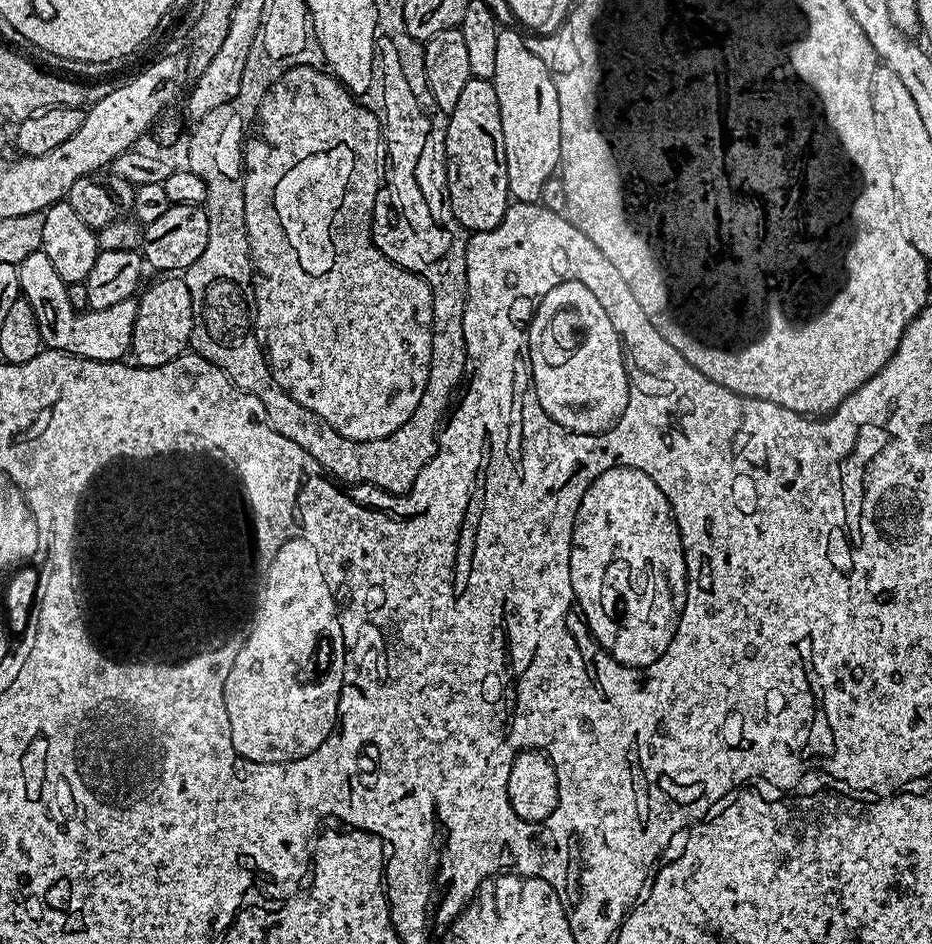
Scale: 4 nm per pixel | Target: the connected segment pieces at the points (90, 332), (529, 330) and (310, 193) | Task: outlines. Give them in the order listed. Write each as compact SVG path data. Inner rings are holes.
M42 250L30 253L20 261L20 290L33 308L43 343L49 349L81 356L84 360L110 360L120 362L132 347L132 327L136 317L135 299L129 298L98 311L77 311L67 297L68 285L50 266L50 258Z
M564 276L564 280L556 280L556 284L551 284L548 292L532 304L531 314L524 320L524 360L528 360L528 388L532 388L532 396L536 396L540 416L544 416L548 424L556 424L564 436L578 432L586 438L610 436L620 424L628 424L632 380L636 380L640 372L636 372L628 336L620 332L616 300L600 300L600 292L596 292L584 276Z
M310 66L291 68L276 80L262 98L258 126L260 140L256 140L256 144L252 144L252 152L248 152L248 168L252 168L252 172L248 172L248 188L241 189L240 204L243 205L244 214L252 320L254 326L260 322L258 343L280 380L273 380L273 383L293 404L327 424L329 432L336 432L340 440L348 440L348 444L380 444L395 431L401 431L402 426L419 411L420 403L427 395L428 384L431 384L434 366L432 290L423 277L400 268L390 258L384 257L372 240L372 212L384 175L382 164L380 166L384 146L383 127L378 117L357 102L353 93L331 73Z

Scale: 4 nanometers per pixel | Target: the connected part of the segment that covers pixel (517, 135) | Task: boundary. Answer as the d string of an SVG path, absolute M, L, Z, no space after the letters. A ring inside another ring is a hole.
M504 26L498 34L498 62L494 62L491 82L496 87L498 106L501 107L508 195L521 205L535 205L541 199L547 180L555 177L560 167L560 103L558 90L554 90L554 78L542 58L530 50L527 39L523 35L520 37L514 29Z

